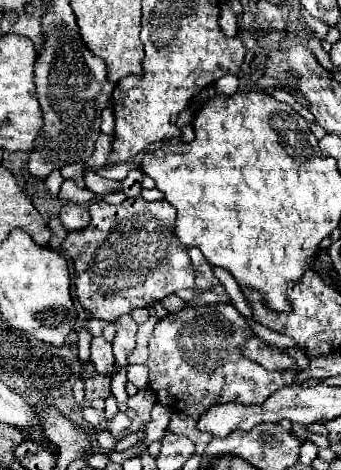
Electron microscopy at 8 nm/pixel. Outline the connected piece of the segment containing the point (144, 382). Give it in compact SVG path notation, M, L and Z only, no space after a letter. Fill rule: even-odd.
M129 365L127 367L127 379L137 389L145 389L149 385L149 369L147 369L147 365Z

